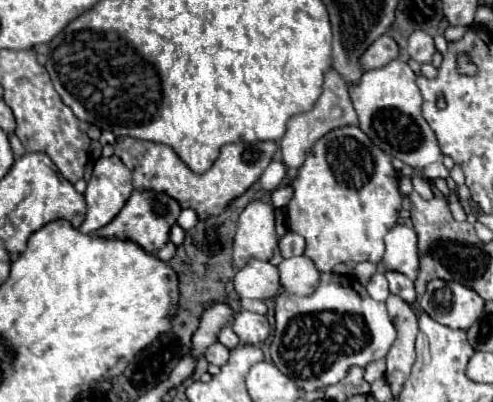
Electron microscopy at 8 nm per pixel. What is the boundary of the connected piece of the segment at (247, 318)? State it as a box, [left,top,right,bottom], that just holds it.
[232,311,270,345]

